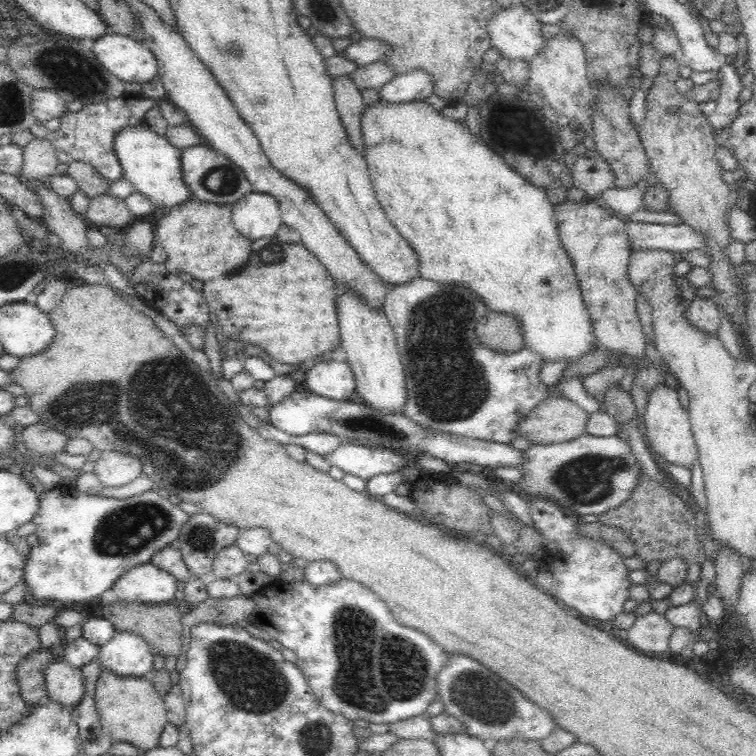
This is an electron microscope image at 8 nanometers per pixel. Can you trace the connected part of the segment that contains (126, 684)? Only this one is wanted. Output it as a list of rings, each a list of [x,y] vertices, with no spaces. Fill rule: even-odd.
[[[102,668],[95,686],[95,707],[100,723],[112,742],[128,742],[140,752],[159,746],[168,717],[163,697],[155,689],[148,676],[128,678],[118,676]]]

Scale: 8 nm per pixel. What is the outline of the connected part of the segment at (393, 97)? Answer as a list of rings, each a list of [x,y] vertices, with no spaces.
[[[422,69],[397,74],[379,88],[380,101],[399,103],[415,100],[429,100],[434,95],[432,75]]]

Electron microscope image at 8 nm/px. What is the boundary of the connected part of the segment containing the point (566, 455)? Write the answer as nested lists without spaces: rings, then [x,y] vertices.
[[[586,432],[568,442],[545,445],[533,443],[524,451],[524,464],[520,464],[520,468],[523,477],[516,482],[516,485],[520,489],[521,496],[544,497],[554,500],[566,512],[582,514],[582,516],[586,516],[586,514],[600,515],[618,508],[620,504],[624,504],[624,500],[628,500],[628,496],[636,488],[640,476],[645,474],[626,438],[618,435],[594,436]]]

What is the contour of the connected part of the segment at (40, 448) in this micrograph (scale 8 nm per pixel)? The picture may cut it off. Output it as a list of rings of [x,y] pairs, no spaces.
[[[42,423],[22,427],[20,435],[22,435],[25,448],[37,454],[62,452],[66,442],[70,439],[66,437],[66,434]]]

